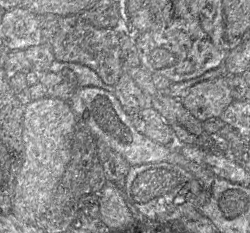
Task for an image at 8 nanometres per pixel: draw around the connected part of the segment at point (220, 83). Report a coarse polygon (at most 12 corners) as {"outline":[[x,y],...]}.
{"outline":[[226,74],[180,98],[197,120],[218,119],[233,97]]}

